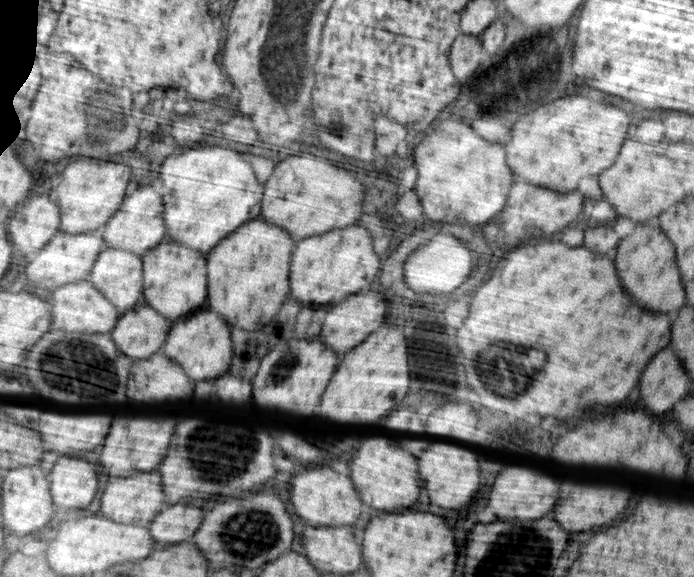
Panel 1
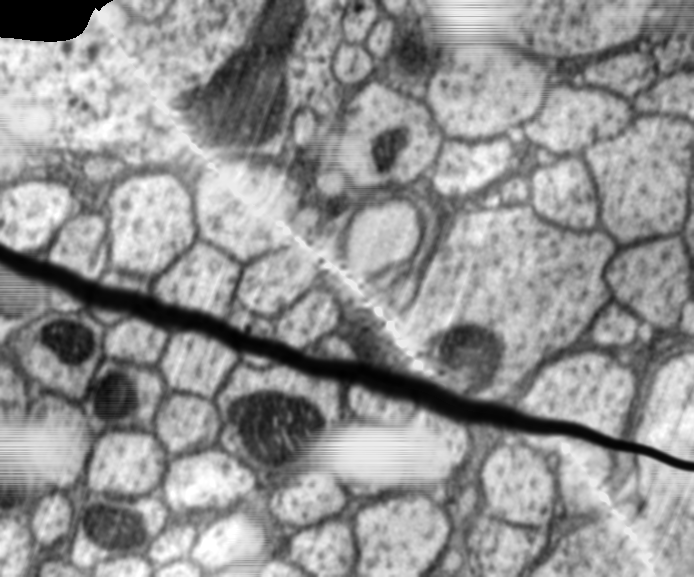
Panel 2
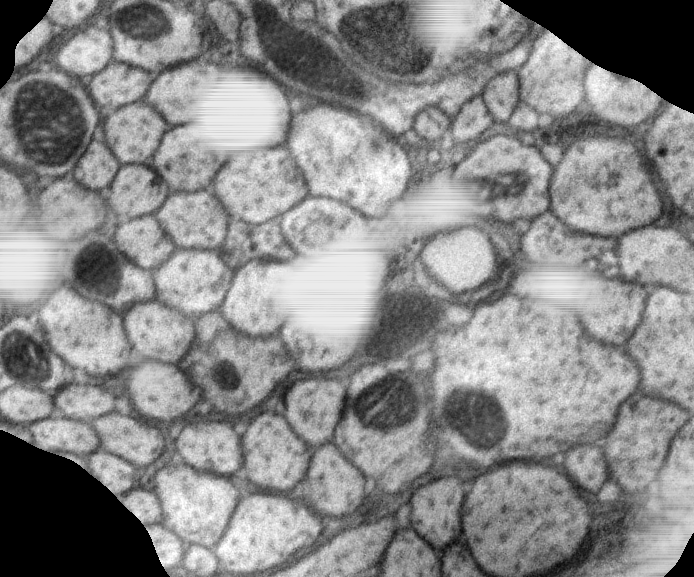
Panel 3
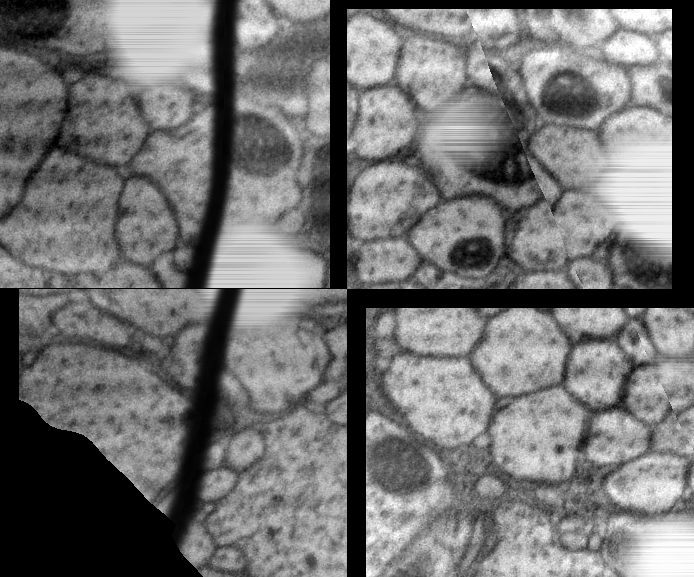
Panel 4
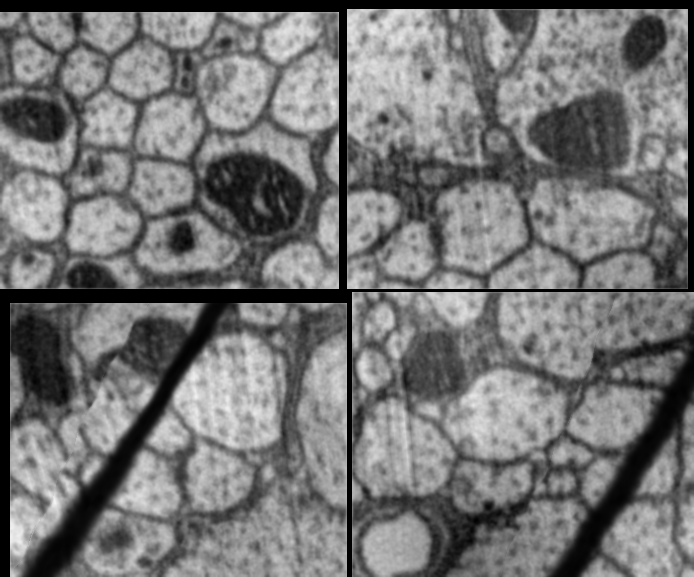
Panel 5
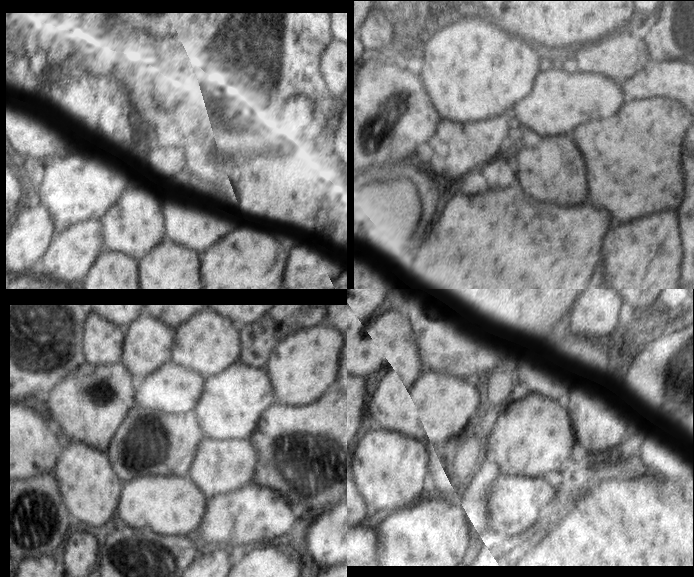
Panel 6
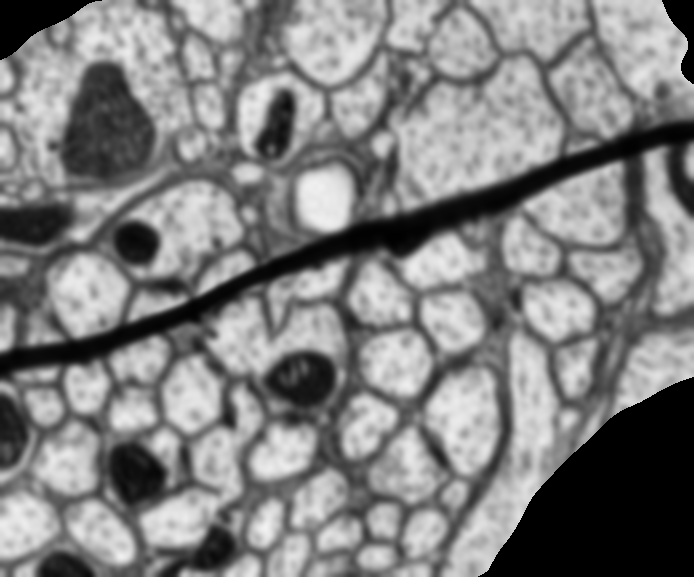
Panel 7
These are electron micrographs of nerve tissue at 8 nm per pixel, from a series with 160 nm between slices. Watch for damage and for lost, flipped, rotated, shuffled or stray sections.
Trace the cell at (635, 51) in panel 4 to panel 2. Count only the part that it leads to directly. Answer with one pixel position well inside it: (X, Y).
(174, 544)

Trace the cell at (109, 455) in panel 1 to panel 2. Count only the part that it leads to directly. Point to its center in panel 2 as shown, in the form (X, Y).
(120, 464)

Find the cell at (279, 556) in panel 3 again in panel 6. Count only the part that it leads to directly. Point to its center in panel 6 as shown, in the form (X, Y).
(419, 551)

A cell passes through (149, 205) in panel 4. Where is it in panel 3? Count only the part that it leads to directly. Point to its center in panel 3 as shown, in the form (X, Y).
(611, 310)

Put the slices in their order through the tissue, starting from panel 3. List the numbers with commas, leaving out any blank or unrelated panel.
3, 7, 6, 2, 5, 4, 1

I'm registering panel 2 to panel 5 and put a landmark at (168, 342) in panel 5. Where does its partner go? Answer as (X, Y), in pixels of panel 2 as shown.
(462, 357)

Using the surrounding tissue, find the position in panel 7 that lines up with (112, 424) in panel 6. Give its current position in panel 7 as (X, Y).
(90, 475)

